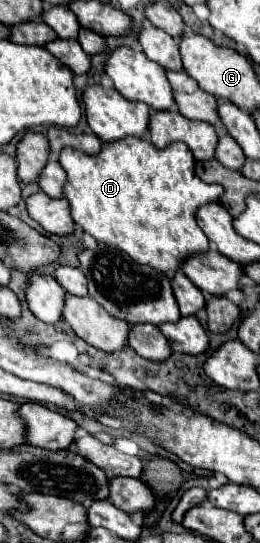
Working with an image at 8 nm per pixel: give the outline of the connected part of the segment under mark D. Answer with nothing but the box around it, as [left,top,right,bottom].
[58,139,224,277]

